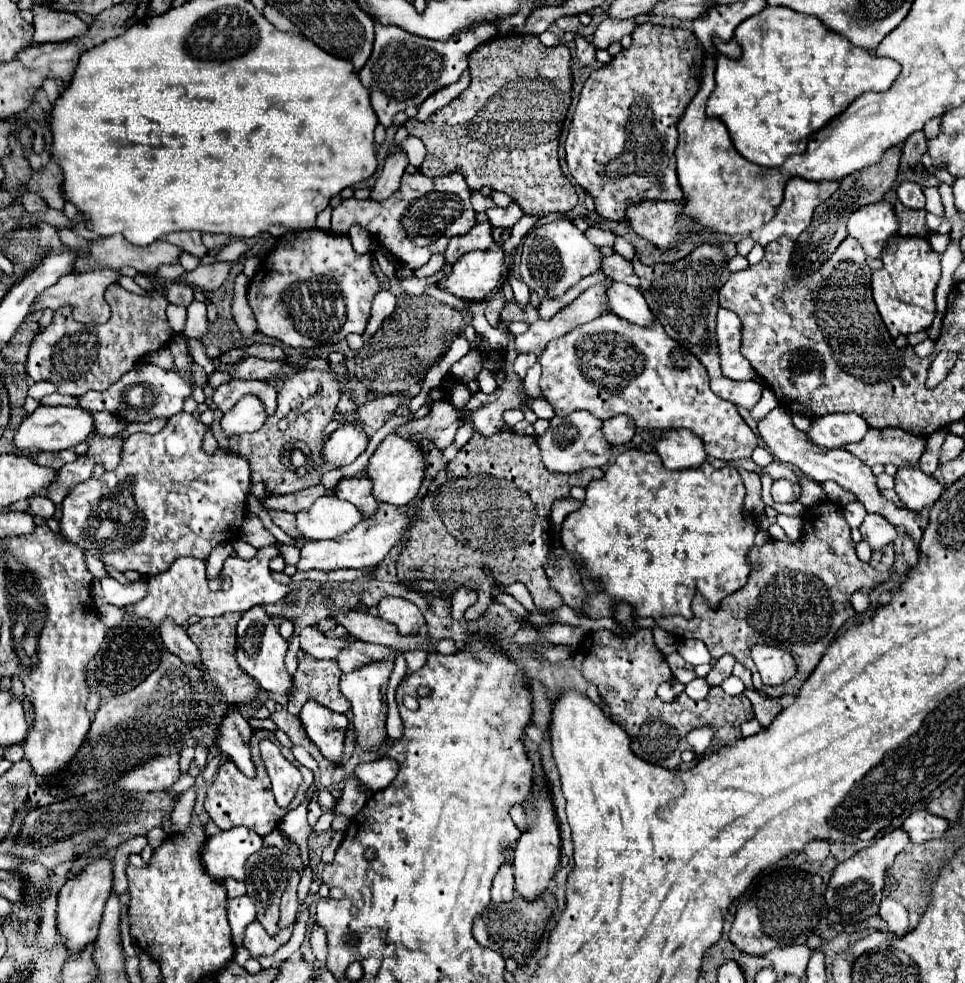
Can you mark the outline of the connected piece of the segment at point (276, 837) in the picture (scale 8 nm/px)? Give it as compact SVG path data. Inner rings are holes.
M273 829L269 835L263 837L263 845L269 847L279 847L279 849L289 849L289 841L283 837L281 829Z

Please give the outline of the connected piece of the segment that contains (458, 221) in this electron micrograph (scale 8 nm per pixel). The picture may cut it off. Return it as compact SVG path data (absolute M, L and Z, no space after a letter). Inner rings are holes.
M405 173L401 177L399 189L385 201L373 201L373 199L357 201L355 197L343 199L341 205L333 209L331 231L337 235L345 235L353 225L359 225L371 237L375 237L395 259L403 261L411 269L419 269L431 259L433 253L445 253L451 237L465 235L475 225L475 211L471 207L469 197L471 197L471 189L467 187L465 177L461 177L459 173L449 173L449 175L441 175L441 177L433 177L433 179L425 177L423 173L413 173L413 175Z

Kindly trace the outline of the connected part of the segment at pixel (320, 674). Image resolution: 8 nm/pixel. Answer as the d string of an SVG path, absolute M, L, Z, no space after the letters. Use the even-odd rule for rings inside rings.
M304 655L299 659L297 673L293 675L295 697L289 701L291 707L287 707L287 711L291 715L299 715L303 703L315 699L333 711L347 713L349 701L339 691L339 677L341 677L341 669L335 659L321 661Z

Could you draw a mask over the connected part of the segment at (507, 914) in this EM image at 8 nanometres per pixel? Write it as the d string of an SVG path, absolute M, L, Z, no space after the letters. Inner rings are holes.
M545 891L537 901L525 901L521 895L515 893L513 901L501 903L501 905L489 905L485 909L485 913L475 917L473 937L477 939L479 945L489 947L489 949L501 953L501 957L511 957L519 965L523 965L527 961L527 957L531 953L535 953L535 949L539 947L541 935L545 931L545 925L551 917L553 909L555 909L555 897L549 891Z

